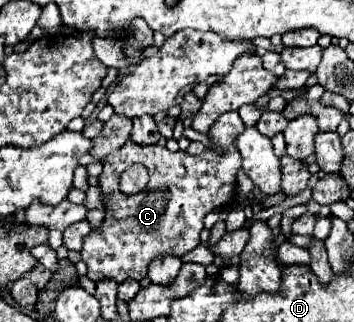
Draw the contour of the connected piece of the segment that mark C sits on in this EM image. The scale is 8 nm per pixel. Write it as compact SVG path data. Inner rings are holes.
M237 111L221 115L211 127L209 137L213 143L227 149L225 155L217 155L211 149L205 149L201 155L189 155L183 151L171 153L161 145L137 147L133 141L127 141L121 149L109 153L101 161L103 171L99 175L99 189L105 193L105 221L99 229L85 235L81 249L81 259L89 269L87 277L91 281L115 279L117 283L123 283L125 279L141 281L155 257L183 257L193 251L201 243L199 233L205 215L229 205L235 197L241 155L237 155L237 149L233 147L233 135L243 129L245 125ZM135 163L149 169L149 185L137 195L123 195L119 191L119 175L125 167Z

